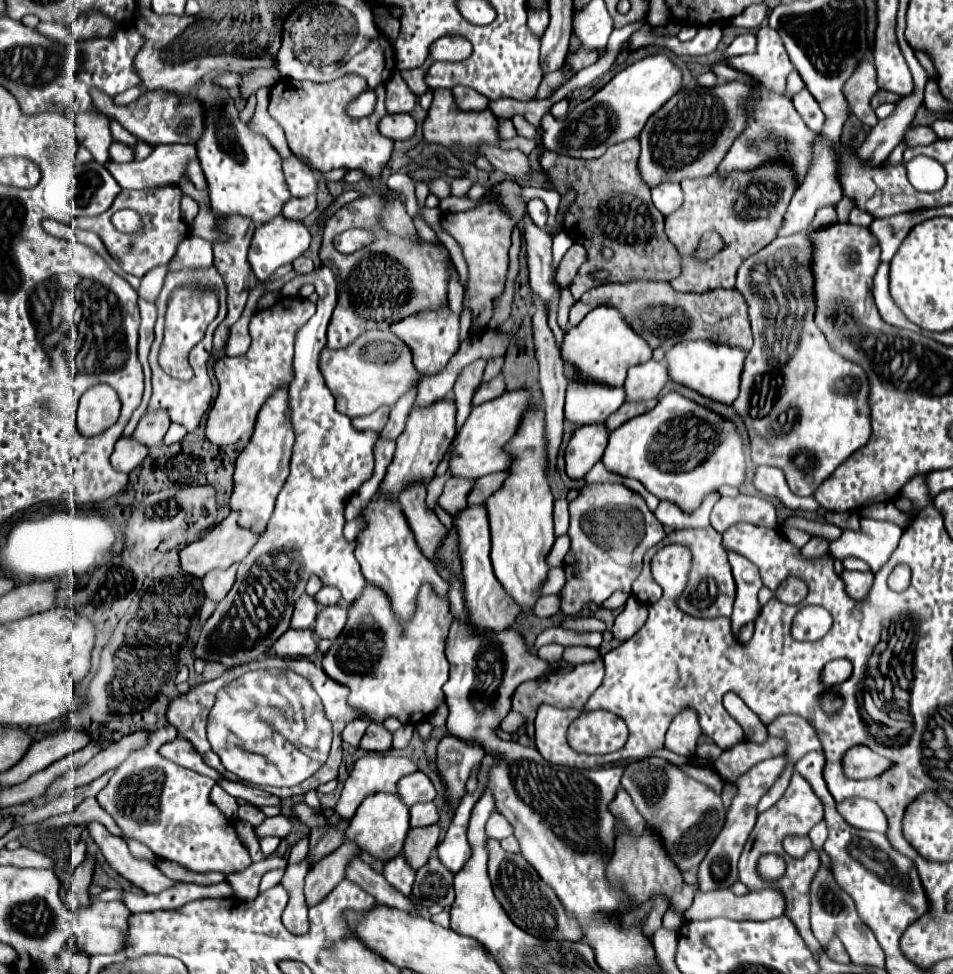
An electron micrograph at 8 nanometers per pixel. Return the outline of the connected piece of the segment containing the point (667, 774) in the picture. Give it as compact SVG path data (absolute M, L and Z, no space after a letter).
M643 758L629 762L621 786L629 792L635 808L647 820L647 824L655 824L655 828L663 832L667 852L671 852L671 858L675 858L681 872L699 868L707 850L715 842L715 836L725 826L727 810L721 796L707 784L687 776L679 766L667 762L665 758Z

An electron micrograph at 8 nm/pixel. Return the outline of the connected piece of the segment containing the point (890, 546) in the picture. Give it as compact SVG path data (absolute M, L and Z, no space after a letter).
M861 520L861 530L843 530L843 534L831 542L833 558L847 558L855 556L869 564L871 572L875 574L893 554L899 544L903 530L897 524L885 520Z

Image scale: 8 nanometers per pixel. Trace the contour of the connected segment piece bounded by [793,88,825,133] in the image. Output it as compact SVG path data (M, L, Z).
M801 90L795 98L793 98L793 106L799 112L799 116L803 118L803 122L813 130L819 133L825 122L825 115L821 112L817 100L809 94L809 90Z

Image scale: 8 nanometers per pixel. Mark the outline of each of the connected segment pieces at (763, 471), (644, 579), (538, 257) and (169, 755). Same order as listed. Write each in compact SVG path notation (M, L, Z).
M759 466L757 472L755 472L755 482L753 484L763 496L779 498L787 508L813 510L813 512L819 510L819 504L815 500L797 500L797 496L789 490L789 486L785 482L783 470L779 470L775 466Z
M651 548L643 560L643 570L639 574L639 578L633 582L633 596L643 602L643 604L653 604L661 598L661 586L653 580L653 574L651 574L651 558L655 556L659 548Z
M527 216L523 234L527 240L527 262L529 262L529 282L533 292L543 300L545 312L549 314L549 302L553 294L559 292L559 284L555 280L553 268L553 250L551 250L551 234L537 228Z
M175 738L173 742L163 744L163 746L159 748L159 754L163 754L163 758L173 760L175 764L179 764L179 766L183 766L183 768L189 768L189 770L195 770L195 772L199 772L199 774L207 774L207 776L211 776L211 778L215 778L215 780L223 778L219 772L215 772L213 768L209 768L209 766L201 760L201 756L195 752L195 748L191 746L191 742L185 740L185 738Z

